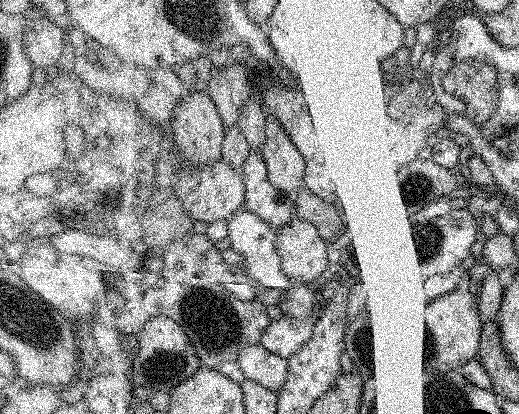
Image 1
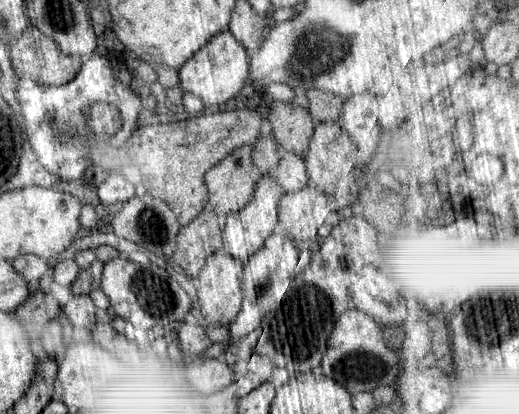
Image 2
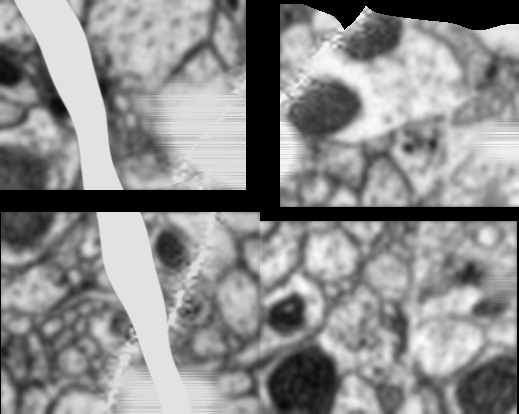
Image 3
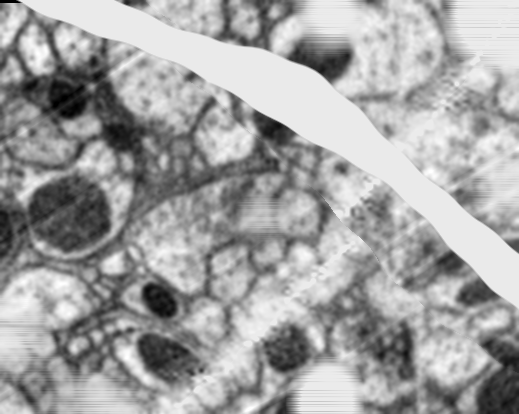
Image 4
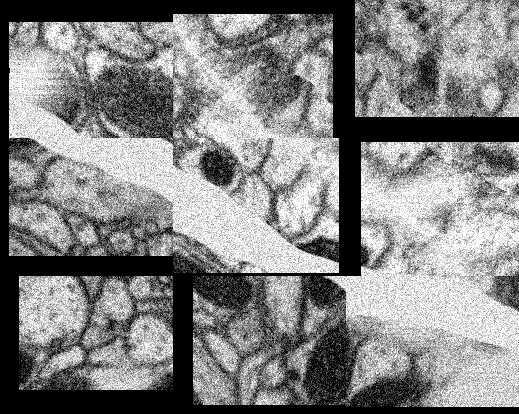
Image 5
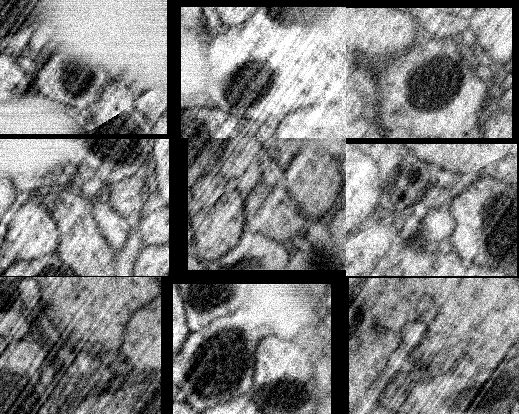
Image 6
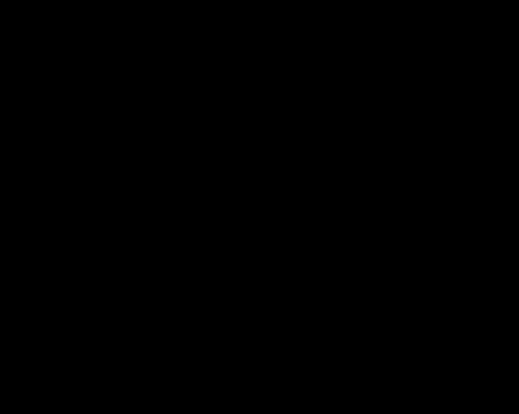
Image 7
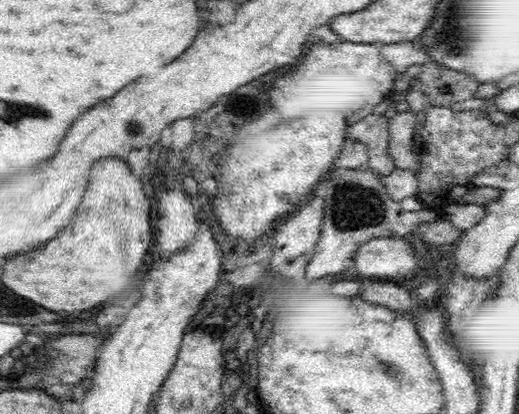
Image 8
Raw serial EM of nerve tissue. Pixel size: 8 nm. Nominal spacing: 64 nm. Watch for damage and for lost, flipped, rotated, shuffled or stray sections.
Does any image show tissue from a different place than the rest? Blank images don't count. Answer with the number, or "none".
8

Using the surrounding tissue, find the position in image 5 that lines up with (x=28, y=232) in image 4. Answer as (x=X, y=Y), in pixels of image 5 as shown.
(x=100, y=106)

